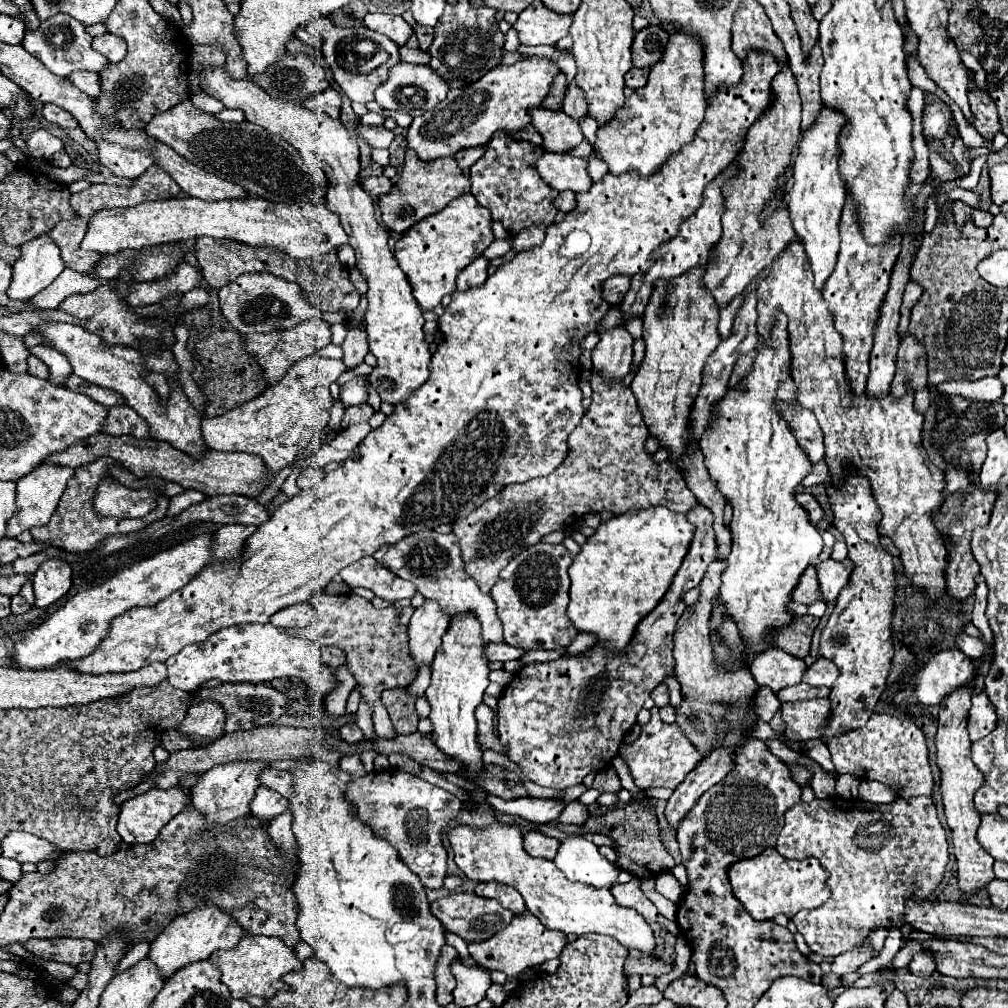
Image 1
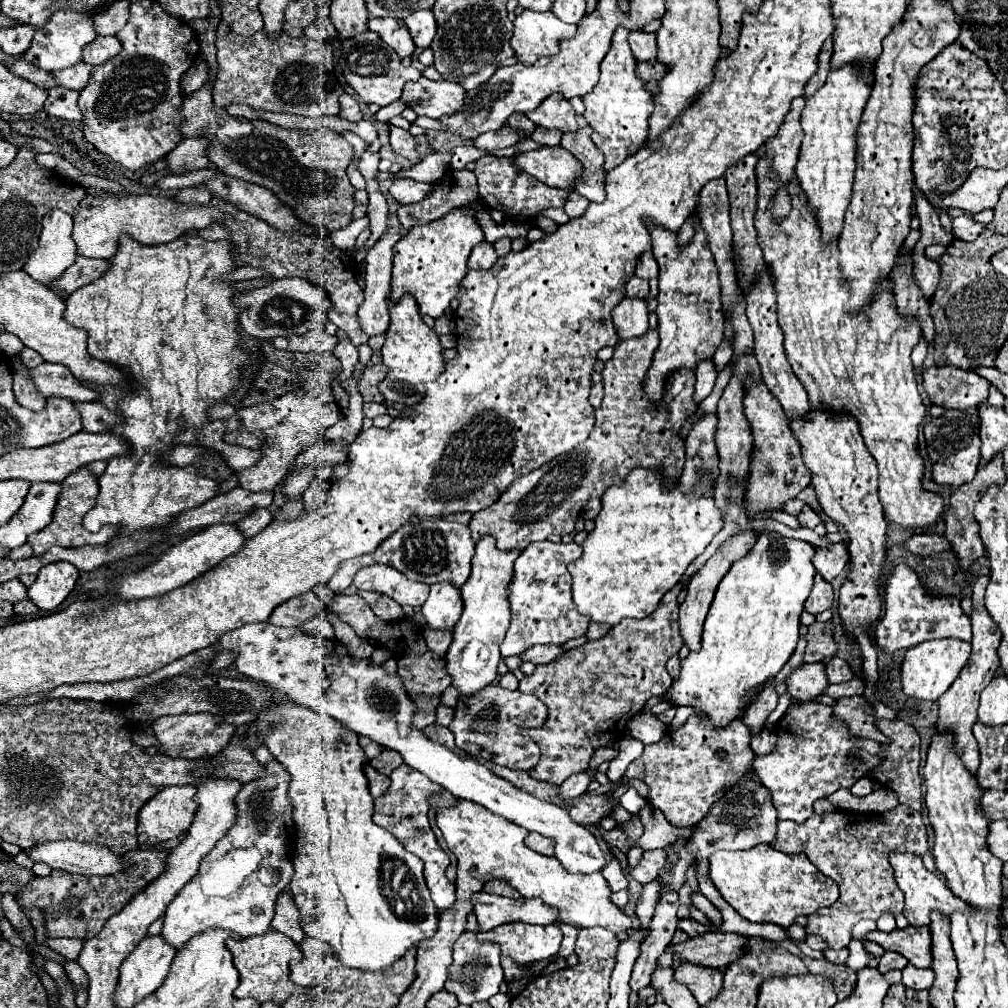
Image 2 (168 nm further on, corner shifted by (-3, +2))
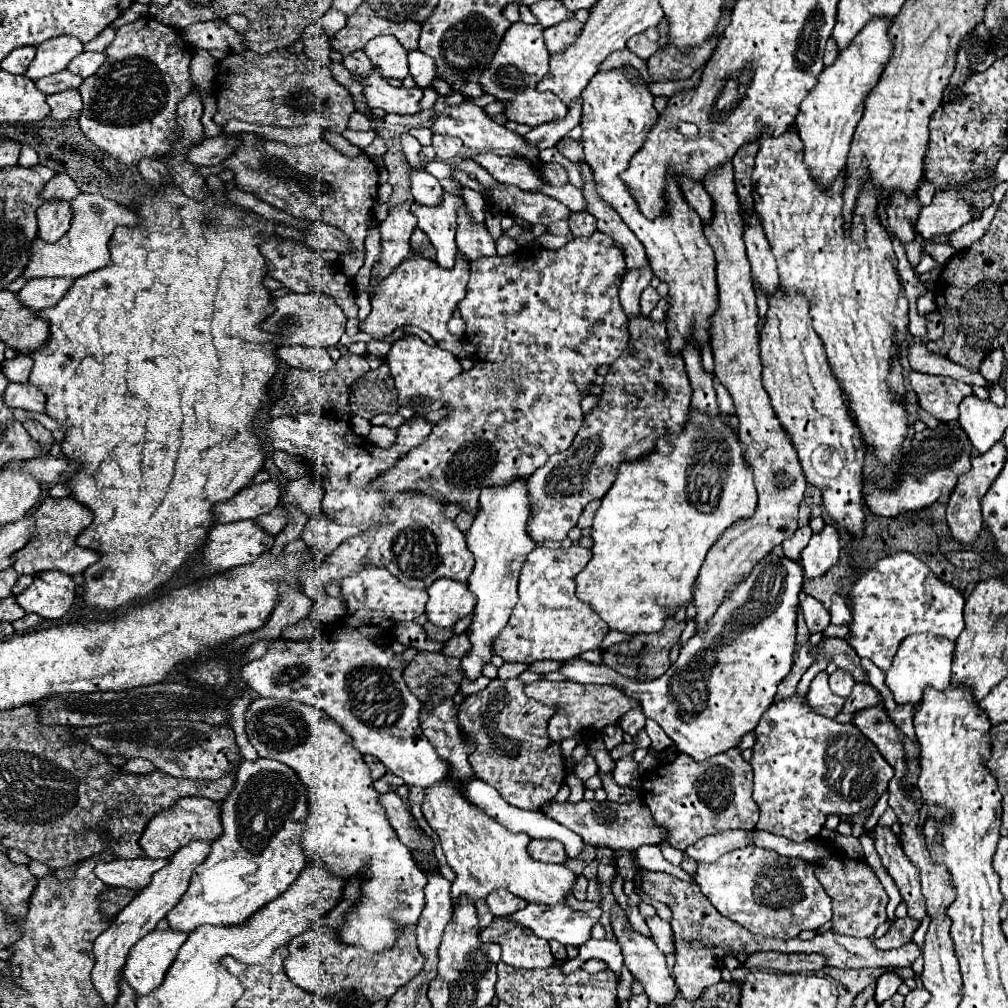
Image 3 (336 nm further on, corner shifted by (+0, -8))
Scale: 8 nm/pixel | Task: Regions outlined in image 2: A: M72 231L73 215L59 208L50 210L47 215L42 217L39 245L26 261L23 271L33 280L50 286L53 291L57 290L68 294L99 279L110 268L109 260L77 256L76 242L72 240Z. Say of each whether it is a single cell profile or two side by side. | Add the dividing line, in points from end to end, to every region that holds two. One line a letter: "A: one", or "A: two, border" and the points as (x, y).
A: two, border (76, 255), (72, 263), (59, 277), (48, 285)

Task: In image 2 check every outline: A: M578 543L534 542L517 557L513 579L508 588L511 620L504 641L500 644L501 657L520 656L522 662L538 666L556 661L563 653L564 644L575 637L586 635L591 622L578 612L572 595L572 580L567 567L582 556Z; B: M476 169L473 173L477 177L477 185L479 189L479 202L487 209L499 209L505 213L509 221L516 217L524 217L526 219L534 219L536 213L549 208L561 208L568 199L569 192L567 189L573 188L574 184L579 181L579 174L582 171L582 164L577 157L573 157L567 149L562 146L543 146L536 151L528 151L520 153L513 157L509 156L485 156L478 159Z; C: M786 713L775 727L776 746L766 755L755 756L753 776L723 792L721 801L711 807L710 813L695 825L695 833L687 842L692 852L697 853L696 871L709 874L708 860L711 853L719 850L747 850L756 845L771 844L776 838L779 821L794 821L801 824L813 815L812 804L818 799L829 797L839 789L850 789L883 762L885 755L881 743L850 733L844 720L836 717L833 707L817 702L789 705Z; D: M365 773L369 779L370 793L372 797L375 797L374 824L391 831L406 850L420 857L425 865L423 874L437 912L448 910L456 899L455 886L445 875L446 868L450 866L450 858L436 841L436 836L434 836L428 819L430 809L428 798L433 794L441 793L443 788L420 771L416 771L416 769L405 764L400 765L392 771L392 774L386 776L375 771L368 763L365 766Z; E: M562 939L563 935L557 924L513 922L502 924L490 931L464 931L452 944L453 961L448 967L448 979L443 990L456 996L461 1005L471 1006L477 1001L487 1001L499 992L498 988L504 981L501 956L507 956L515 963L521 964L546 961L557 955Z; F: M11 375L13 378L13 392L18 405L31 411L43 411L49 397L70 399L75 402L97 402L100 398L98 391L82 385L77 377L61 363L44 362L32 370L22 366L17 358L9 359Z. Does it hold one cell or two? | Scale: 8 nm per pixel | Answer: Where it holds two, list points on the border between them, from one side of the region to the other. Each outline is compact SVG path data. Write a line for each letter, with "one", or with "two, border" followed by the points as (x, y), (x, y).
A: two, border (562, 646), (535, 644), (526, 648), (518, 655)
B: two, border (513, 157), (511, 161), (520, 170), (550, 186), (566, 190)
C: two, border (752, 776), (769, 793), (771, 805), (775, 809), (779, 820)
D: two, border (389, 775), (390, 783), (387, 790), (381, 796), (375, 798)
E: two, border (477, 933), (476, 936), (478, 938), (495, 942), (500, 948), (501, 955)
F: two, border (29, 370), (27, 377), (47, 399)

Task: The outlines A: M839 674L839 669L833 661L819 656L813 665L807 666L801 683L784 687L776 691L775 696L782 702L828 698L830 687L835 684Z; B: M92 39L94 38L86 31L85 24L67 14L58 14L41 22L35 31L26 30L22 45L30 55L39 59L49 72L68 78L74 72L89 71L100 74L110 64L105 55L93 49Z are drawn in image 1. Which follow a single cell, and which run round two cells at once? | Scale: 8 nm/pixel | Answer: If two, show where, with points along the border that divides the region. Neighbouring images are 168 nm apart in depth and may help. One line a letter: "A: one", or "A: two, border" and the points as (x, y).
A: two, border (802, 682), (804, 681), (815, 687), (826, 686), (829, 688)
B: one

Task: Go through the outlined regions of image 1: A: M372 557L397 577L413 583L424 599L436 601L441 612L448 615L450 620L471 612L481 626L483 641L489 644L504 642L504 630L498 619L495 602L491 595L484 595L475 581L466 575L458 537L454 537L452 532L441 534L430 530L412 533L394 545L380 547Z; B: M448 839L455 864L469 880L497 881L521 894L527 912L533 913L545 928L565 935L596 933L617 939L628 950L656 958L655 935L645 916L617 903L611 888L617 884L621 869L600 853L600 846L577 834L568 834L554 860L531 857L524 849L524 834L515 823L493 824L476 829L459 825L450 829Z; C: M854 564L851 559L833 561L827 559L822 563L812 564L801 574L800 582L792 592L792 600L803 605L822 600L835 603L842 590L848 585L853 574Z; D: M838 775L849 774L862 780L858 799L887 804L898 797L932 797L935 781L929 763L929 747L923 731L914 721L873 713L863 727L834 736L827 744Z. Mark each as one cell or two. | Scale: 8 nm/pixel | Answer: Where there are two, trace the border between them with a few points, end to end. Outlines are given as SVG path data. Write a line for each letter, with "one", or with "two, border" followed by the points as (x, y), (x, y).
A: one
B: two, border (554, 860), (554, 864), (566, 878), (597, 888), (607, 886), (610, 889)
C: two, border (816, 564), (816, 581), (819, 595), (822, 599)
D: two, border (862, 780), (869, 778), (884, 782), (897, 795)

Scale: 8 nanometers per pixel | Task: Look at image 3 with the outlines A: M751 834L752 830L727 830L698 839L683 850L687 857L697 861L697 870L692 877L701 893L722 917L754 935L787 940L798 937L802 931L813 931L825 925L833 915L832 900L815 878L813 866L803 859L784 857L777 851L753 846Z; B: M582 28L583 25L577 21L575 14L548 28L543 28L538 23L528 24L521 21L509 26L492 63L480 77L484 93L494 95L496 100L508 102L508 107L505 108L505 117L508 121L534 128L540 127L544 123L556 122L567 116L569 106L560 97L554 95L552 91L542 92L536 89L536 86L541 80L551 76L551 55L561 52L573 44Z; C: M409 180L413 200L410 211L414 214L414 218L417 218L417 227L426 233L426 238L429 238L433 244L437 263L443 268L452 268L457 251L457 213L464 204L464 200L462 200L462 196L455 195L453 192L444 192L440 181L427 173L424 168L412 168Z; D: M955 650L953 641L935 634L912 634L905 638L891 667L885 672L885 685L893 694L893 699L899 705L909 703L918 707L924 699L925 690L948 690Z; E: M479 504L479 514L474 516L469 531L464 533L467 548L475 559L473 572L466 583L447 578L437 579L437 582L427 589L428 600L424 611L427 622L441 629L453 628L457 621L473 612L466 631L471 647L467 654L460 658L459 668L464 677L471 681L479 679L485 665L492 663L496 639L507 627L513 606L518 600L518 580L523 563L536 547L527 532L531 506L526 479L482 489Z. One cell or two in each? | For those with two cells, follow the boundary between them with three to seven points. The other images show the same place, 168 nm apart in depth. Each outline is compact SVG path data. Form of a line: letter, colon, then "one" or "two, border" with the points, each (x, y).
A: two, border (751, 845), (724, 852), (712, 862), (701, 861), (698, 864)
B: two, border (544, 28), (544, 44), (551, 54)
C: two, border (443, 191), (440, 194), (440, 201), (432, 205), (413, 201)
D: one
E: two, border (466, 583), (465, 585), (474, 598), (472, 611)

